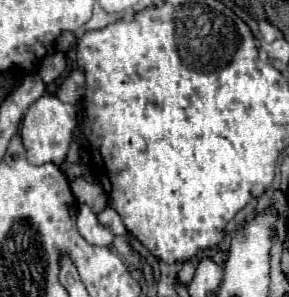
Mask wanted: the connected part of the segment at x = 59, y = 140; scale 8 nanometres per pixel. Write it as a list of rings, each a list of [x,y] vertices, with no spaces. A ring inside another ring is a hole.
[[[43,95],[39,97],[25,113],[21,123],[21,139],[23,147],[27,151],[27,159],[35,165],[43,163],[55,163],[61,165],[65,161],[69,143],[71,143],[71,131],[77,125],[77,107],[59,101],[55,95]]]

